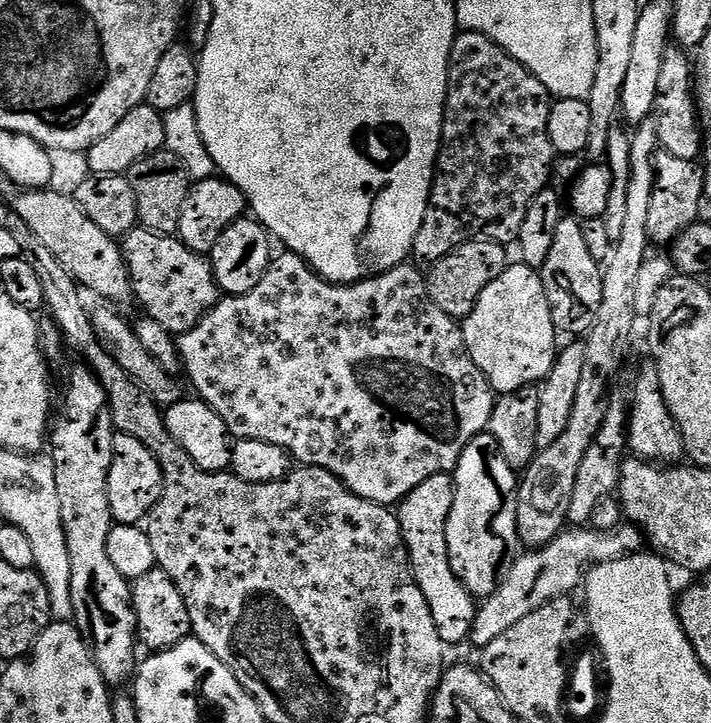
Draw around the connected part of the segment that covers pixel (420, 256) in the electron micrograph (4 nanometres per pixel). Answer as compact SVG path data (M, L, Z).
M461 31L456 37L454 46L450 50L450 62L448 63L448 97L444 103L444 125L440 135L440 152L436 156L436 174L432 178L432 193L426 206L426 218L422 218L422 230L418 230L418 238L414 238L411 259L420 266L431 266L439 262L446 254L450 254L458 246L462 246L468 240L498 240L508 242L508 239L519 233L522 222L526 222L526 210L530 210L530 202L544 188L549 187L552 176L552 159L557 159L558 154L552 149L548 123L550 122L550 110L554 98L542 86L542 82L522 62L518 62L502 46L498 46L490 38L486 38L480 32Z

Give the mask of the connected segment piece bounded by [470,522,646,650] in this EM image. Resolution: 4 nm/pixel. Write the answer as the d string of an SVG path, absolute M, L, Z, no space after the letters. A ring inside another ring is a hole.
M625 522L613 532L598 532L588 526L572 526L554 537L542 548L525 551L517 556L514 566L501 579L493 596L487 597L477 607L471 643L484 649L494 638L506 634L514 622L522 622L526 614L534 614L551 600L567 597L581 587L582 581L593 564L617 560L623 556L635 556L645 547L646 537L639 528Z

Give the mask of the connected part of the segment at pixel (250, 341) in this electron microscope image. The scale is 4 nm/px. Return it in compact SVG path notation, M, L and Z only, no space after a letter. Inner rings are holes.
M289 251L283 255L273 259L262 282L258 282L254 290L241 296L225 295L202 317L198 326L189 332L179 333L182 372L185 377L188 375L189 382L196 387L195 395L219 414L236 440L274 442L274 446L282 446L287 450L297 465L326 470L337 476L351 492L375 504L399 505L401 500L422 486L422 482L443 472L455 473L462 450L466 450L473 438L488 431L498 396L482 370L474 366L474 358L470 358L466 350L463 327L450 318L450 314L443 312L434 303L434 298L430 298L425 273L415 263L405 262L353 284L332 284L329 280L323 280L311 264L300 256Z

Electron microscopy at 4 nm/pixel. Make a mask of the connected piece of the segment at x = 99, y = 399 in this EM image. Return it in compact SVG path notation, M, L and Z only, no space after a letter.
M83 362L77 364L77 368L72 368L68 372L68 385L64 388L64 409L61 412L59 409L58 415L55 417L54 423L50 428L51 448L53 444L53 448L50 448L50 455L52 457L52 465L54 466L54 482L58 485L58 503L62 506L62 526L66 530L66 546L70 546L70 598L74 598L74 623L80 629L83 636L86 637L88 647L92 649L92 657L102 674L102 678L109 686L124 686L127 685L124 683L127 680L129 683L138 671L138 659L136 660L138 637L136 634L136 611L134 610L134 602L132 601L132 584L120 573L108 549L110 530L114 527L112 511L110 510L110 498L108 497L108 479L110 478L110 466L114 458L114 438L116 437L117 430L112 421L110 402L108 401L106 390L102 386L102 382L98 382L98 378L93 374L92 369L87 364Z

